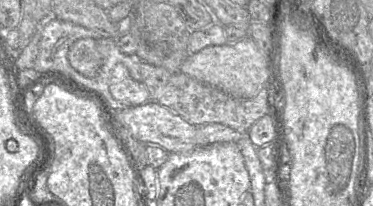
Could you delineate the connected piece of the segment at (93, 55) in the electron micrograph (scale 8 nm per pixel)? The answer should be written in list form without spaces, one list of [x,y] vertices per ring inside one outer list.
[[[84,38],[77,40],[69,49],[68,60],[71,66],[88,78],[98,76],[105,56],[98,50],[98,39]]]

